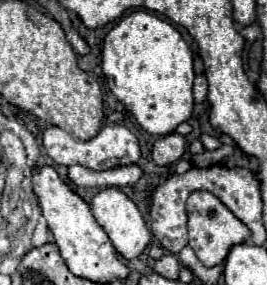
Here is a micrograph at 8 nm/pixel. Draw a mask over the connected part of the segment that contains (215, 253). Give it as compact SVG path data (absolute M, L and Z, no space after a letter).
M192 192L188 202L186 202L186 212L188 212L188 236L190 236L190 246L200 258L204 266L216 266L220 264L230 246L244 242L250 236L250 230L246 224L242 224L214 194L210 192Z

